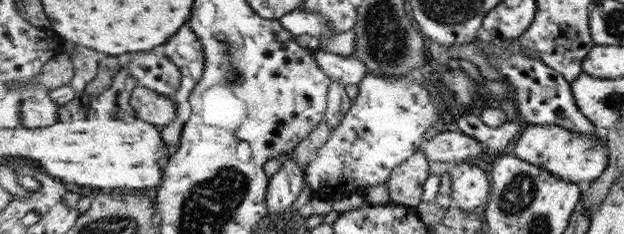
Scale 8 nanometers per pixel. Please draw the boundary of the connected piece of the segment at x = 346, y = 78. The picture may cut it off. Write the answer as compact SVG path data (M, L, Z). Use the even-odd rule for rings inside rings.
M317 49L313 52L319 68L331 80L341 81L343 85L359 84L359 81L367 74L367 65L357 57L340 56L339 54L331 54Z

